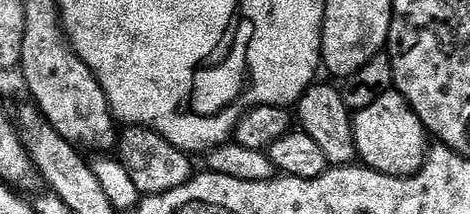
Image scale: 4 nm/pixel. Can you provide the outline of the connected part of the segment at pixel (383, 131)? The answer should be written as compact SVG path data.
M394 88L379 93L352 118L357 161L369 170L390 174L394 178L415 174L427 160L427 131L413 114L405 96Z

